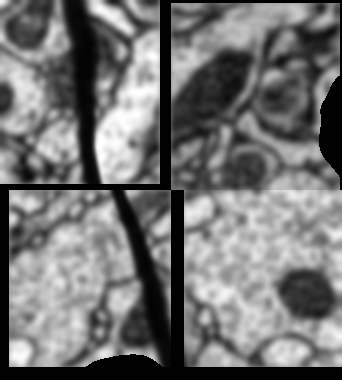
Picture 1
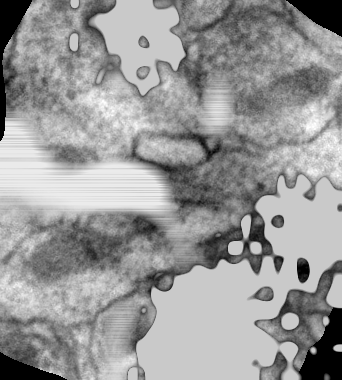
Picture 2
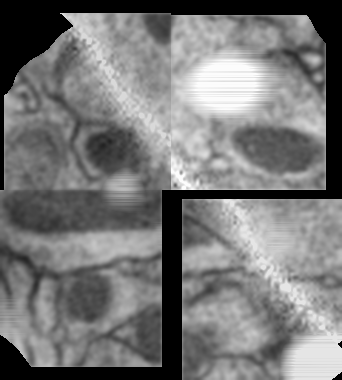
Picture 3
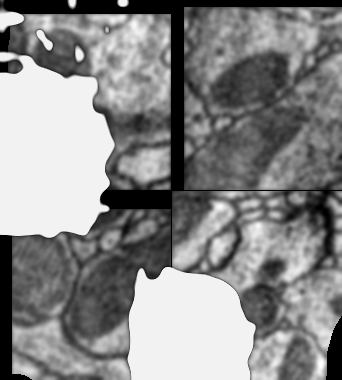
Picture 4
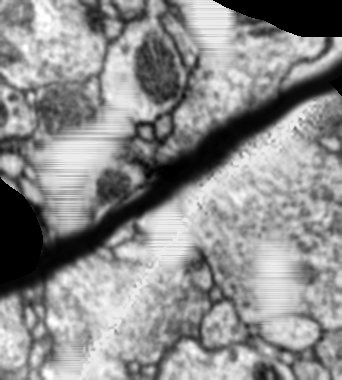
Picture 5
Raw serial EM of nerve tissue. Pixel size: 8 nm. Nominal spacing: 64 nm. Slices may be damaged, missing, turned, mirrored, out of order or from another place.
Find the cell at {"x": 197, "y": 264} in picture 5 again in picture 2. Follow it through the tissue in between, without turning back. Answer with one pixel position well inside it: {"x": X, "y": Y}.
{"x": 192, "y": 57}

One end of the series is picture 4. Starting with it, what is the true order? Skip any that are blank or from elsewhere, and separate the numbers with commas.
4, 3, 1, 2, 5

